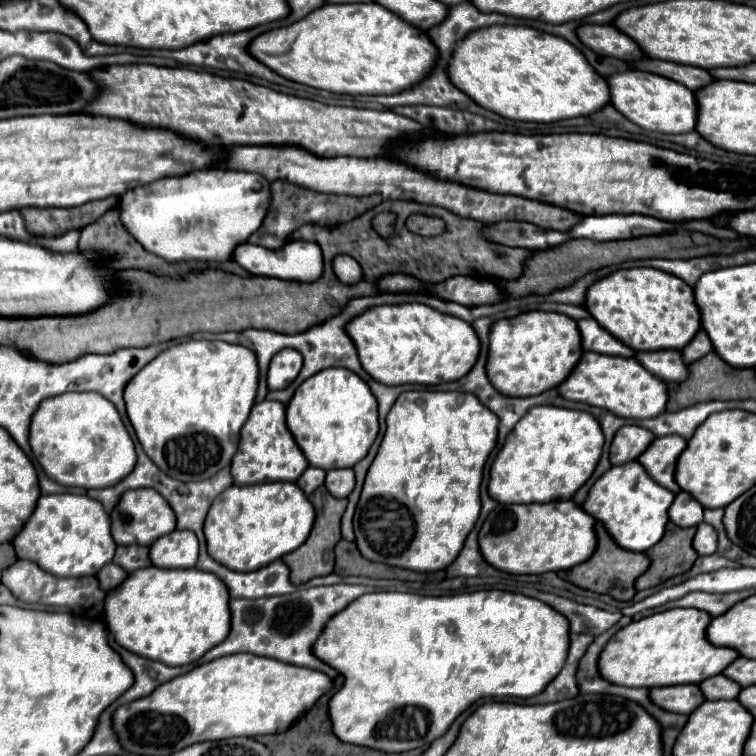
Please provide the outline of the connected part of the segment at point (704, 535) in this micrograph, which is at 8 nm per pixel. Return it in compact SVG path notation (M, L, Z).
M698 524L696 528L696 536L694 536L694 550L700 554L700 556L706 556L706 554L714 554L716 552L716 544L718 544L718 536L716 536L716 530L714 526L710 524Z

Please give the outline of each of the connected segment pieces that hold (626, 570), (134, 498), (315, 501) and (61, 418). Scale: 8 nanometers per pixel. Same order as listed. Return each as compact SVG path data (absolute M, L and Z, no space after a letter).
M596 522L596 534L598 534L598 548L592 554L592 558L588 558L580 566L574 566L574 568L562 572L560 576L564 580L580 586L580 588L586 588L586 590L600 592L600 594L610 594L616 600L632 600L634 594L636 594L636 588L634 588L636 578L642 576L650 566L648 556L620 548L614 542L614 538L608 534L608 530L604 528L602 522Z
M148 488L128 490L126 494L122 494L110 518L112 518L112 536L116 544L134 544L136 540L140 546L150 546L160 536L166 536L176 530L176 516L172 508L158 492L148 490Z
M322 486L314 494L310 494L310 502L316 510L316 522L314 522L314 528L312 528L308 540L298 550L282 556L282 560L290 568L290 580L296 586L306 584L310 578L332 574L334 572L334 552L330 552L330 550L334 550L334 546L342 540L342 536L340 536L340 518L346 510L346 500L330 496L330 492Z
M68 392L44 400L30 424L30 446L44 472L62 486L110 488L136 466L136 450L114 404L98 392Z

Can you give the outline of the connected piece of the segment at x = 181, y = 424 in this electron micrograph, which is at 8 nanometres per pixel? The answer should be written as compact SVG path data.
M190 340L176 344L146 364L146 368L142 368L142 372L138 372L138 376L126 386L124 400L128 418L144 452L164 474L180 482L208 480L222 468L230 466L238 450L240 430L258 394L258 378L258 358L246 346L220 340Z

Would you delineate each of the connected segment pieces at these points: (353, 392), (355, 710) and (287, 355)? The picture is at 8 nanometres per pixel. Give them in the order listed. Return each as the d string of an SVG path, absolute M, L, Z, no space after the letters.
M326 368L300 384L286 406L286 424L312 466L322 470L352 468L368 454L380 430L378 402L368 384L354 372Z
M478 590L478 592L462 592L462 594L452 594L452 596L418 596L410 592L376 592L376 594L364 594L358 600L354 600L350 606L346 606L338 616L326 624L322 638L314 642L314 654L336 668L344 678L344 686L340 692L336 692L330 698L330 720L334 724L334 730L342 740L350 744L362 744L374 750L382 752L406 752L414 748L426 748L430 746L436 738L446 734L446 730L452 726L452 722L468 710L474 702L482 698L502 698L502 696L516 696L516 698L530 698L546 690L550 680L558 676L562 670L562 664L566 662L566 652L570 648L570 622L566 616L550 608L548 604L524 596L524 594L514 594L514 592L504 592L504 590Z
M286 348L282 352L278 352L278 356L274 356L274 360L270 362L270 370L268 370L268 388L270 390L282 390L286 386L290 386L296 376L302 370L302 354Z

